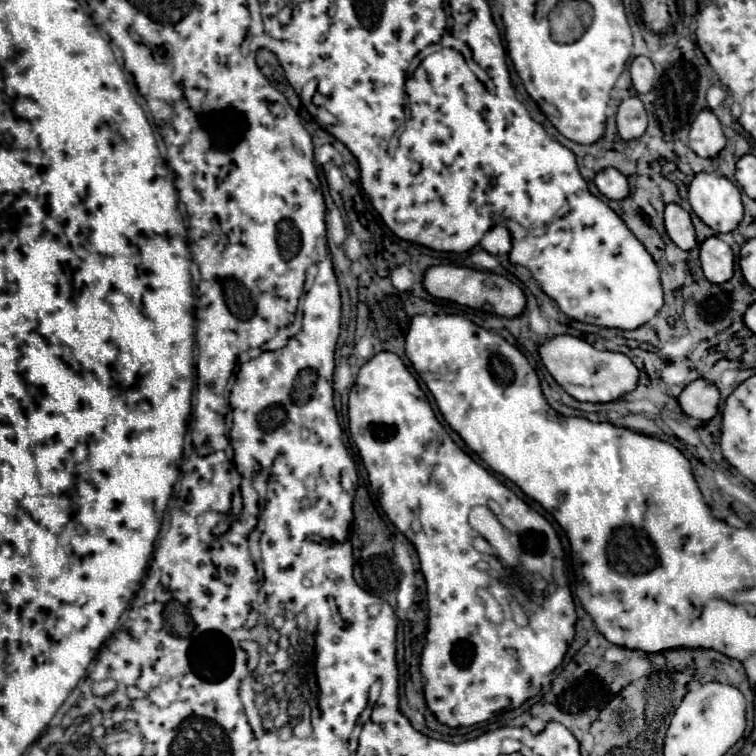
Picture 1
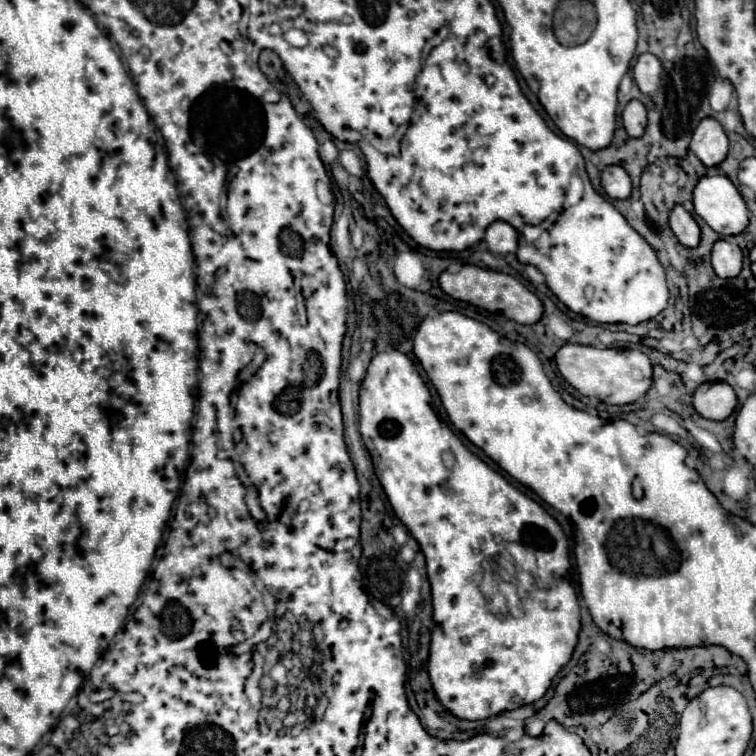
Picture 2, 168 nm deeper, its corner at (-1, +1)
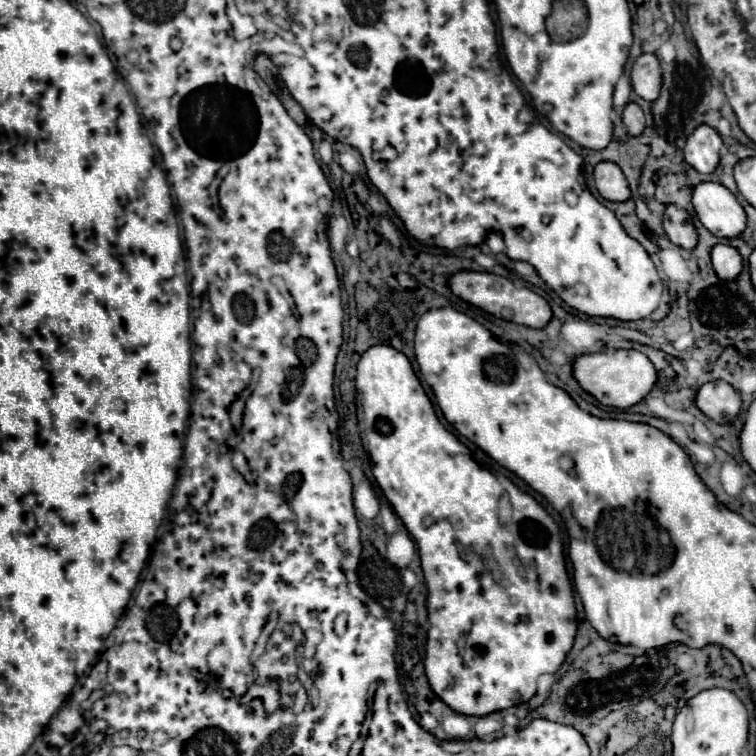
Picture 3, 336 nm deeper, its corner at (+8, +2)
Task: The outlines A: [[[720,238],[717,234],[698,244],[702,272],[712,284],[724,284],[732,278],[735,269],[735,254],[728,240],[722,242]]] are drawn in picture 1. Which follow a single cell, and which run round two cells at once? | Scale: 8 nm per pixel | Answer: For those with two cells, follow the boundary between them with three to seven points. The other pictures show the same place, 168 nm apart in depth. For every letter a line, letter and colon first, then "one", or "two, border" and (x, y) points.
A: one

